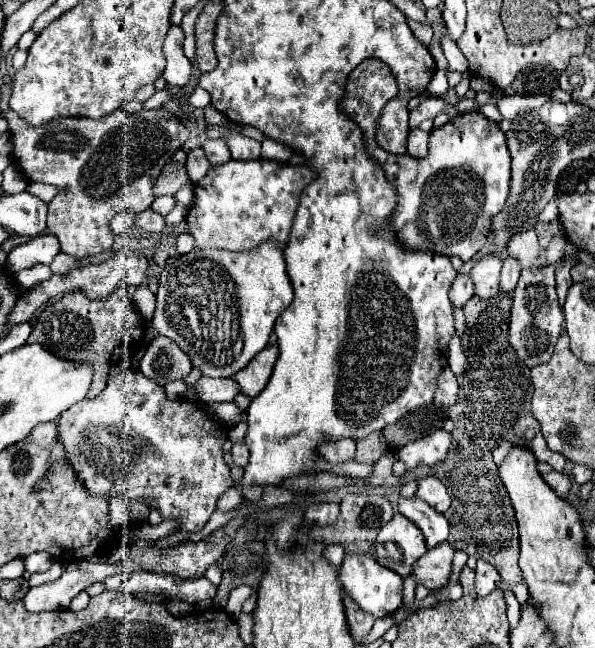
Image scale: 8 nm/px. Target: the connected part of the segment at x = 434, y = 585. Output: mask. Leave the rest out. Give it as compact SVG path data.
M449 543L427 549L427 553L413 565L413 575L417 577L417 583L425 585L431 591L445 585L451 575L451 561L455 551L457 549Z

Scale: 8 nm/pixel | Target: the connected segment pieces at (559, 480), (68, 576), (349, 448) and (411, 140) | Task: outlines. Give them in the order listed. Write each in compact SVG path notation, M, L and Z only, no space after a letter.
M539 463L539 471L541 471L543 479L553 487L553 491L555 491L557 495L563 495L563 499L569 495L569 489L571 489L573 479L571 479L567 473L555 471L555 469L549 467L547 463Z
M77 561L69 563L67 571L51 583L39 585L29 589L25 595L23 603L29 611L55 611L55 609L69 609L69 603L73 597L77 597L81 591L85 591L93 583L105 581L109 575L117 575L123 571L121 563L87 563L87 561Z
M345 438L336 442L323 443L319 447L319 453L329 463L347 463L353 461L356 453L356 442L353 439Z
M411 129L409 137L407 137L407 151L413 157L425 157L427 151L427 143L429 143L429 135L421 129Z

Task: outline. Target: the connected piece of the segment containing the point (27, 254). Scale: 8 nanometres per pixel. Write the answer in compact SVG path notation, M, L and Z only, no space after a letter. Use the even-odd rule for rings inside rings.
M43 235L43 237L35 237L29 243L17 245L11 253L9 253L9 271L11 271L11 257L13 263L19 269L31 269L35 265L49 265L53 261L53 257L59 253L59 239L53 235Z

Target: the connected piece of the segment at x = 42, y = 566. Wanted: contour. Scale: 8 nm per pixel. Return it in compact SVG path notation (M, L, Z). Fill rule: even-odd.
M35 553L35 555L25 557L23 563L25 563L27 573L43 573L43 571L47 571L51 567L53 557L49 553Z

